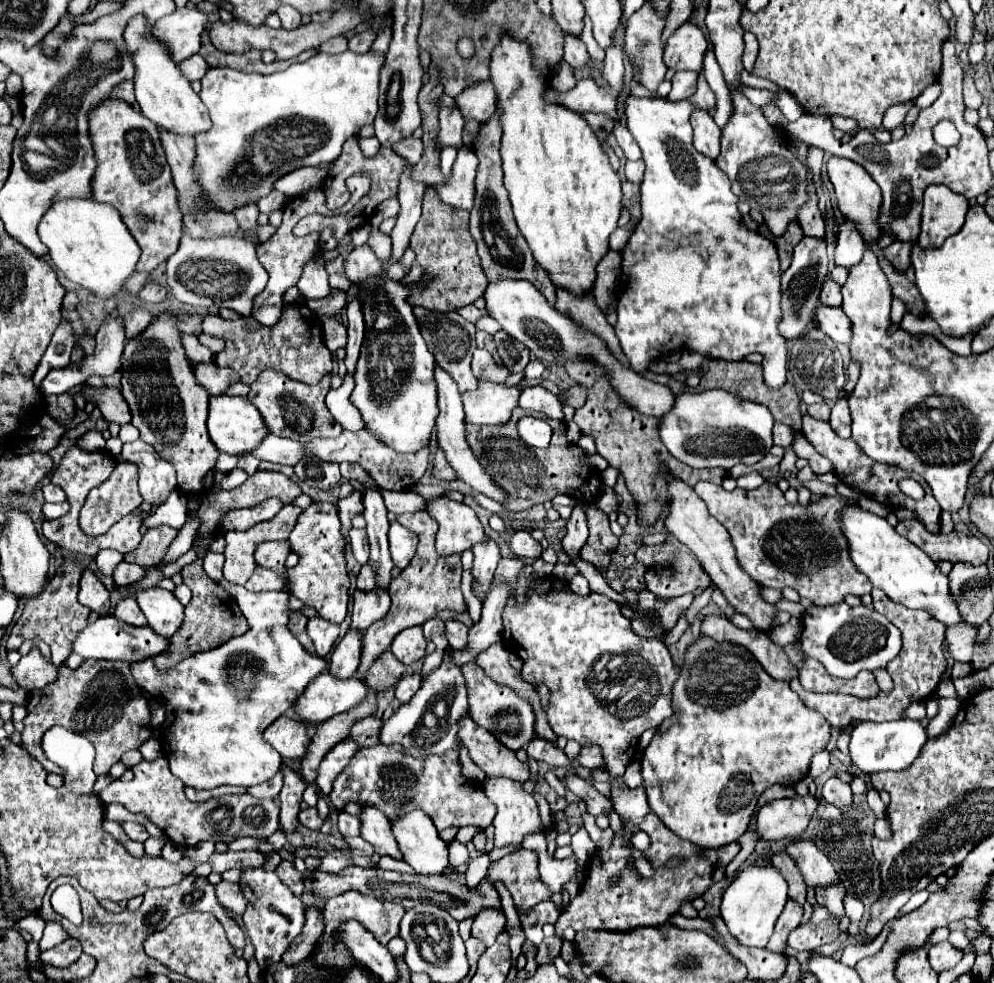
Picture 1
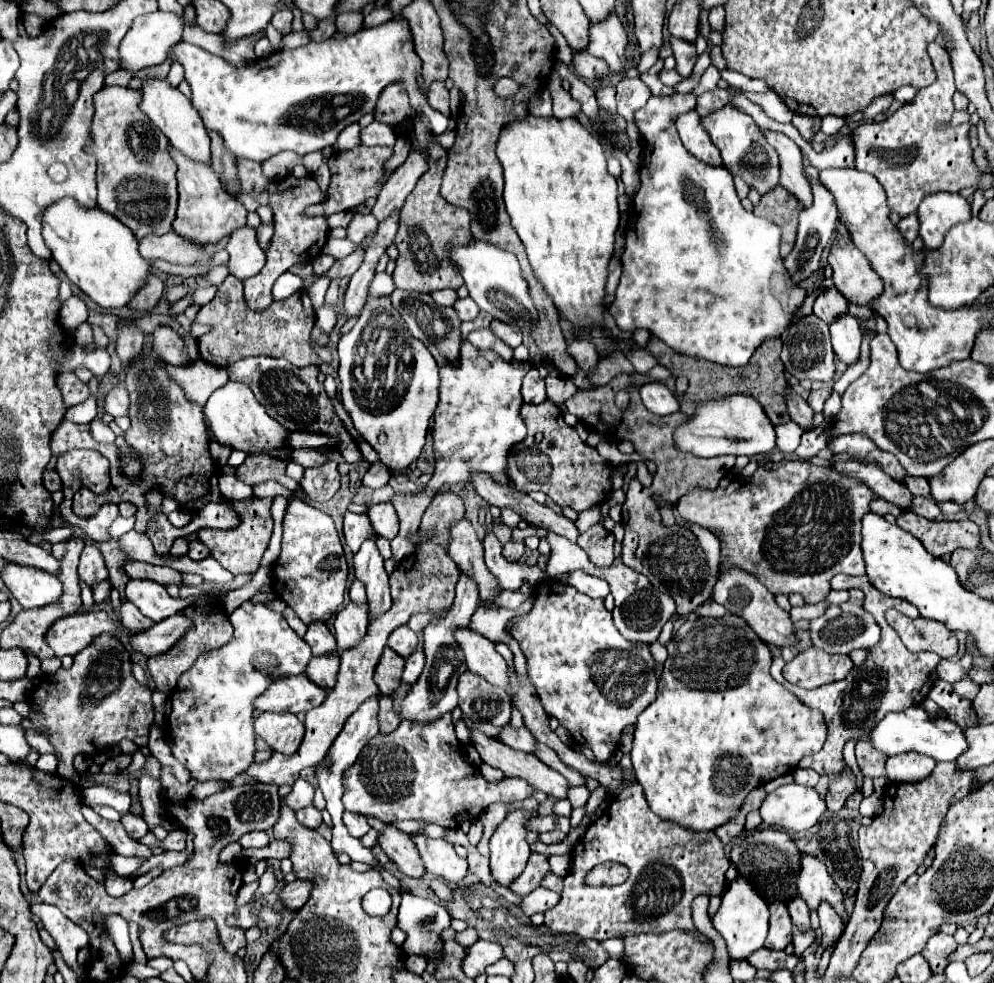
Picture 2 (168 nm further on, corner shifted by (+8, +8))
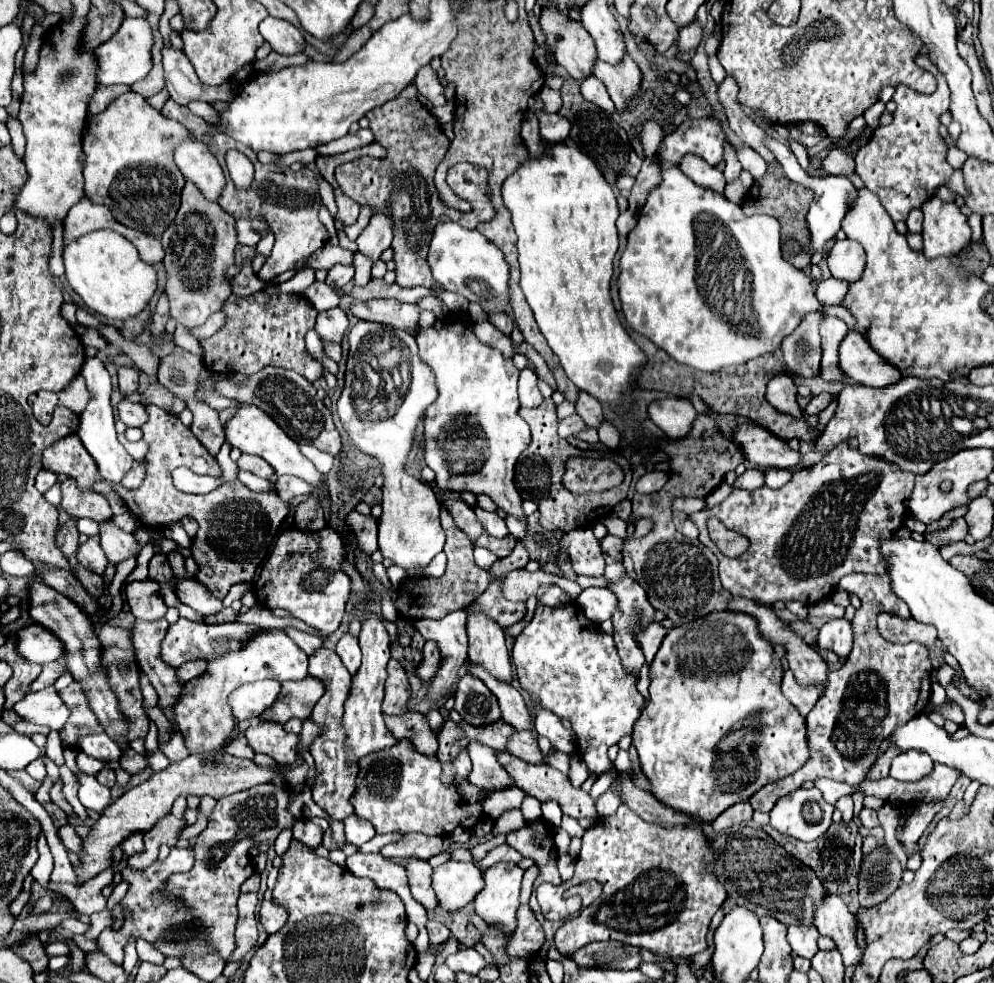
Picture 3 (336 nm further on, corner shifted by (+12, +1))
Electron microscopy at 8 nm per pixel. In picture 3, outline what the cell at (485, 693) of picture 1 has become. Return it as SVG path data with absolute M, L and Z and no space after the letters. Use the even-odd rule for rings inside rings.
M463 675L459 679L455 691L455 709L471 725L487 725L501 719L495 695L481 679L473 675Z

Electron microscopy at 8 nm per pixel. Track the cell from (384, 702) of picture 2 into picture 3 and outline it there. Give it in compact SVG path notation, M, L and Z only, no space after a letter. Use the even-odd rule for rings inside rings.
M407 713L401 717L385 715L385 723L389 731L401 741L407 739L421 755L435 755L437 753L437 737L433 735L425 715L421 713Z

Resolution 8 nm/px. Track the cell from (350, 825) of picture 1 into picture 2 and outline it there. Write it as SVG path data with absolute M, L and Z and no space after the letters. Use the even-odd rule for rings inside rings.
M345 812L343 814L343 824L347 826L347 830L349 830L349 834L353 838L361 838L369 830L365 816L363 814L355 814L355 812Z

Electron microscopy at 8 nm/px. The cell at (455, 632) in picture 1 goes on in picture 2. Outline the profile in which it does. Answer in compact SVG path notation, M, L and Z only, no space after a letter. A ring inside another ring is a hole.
M459 628L455 630L455 640L459 648L465 654L467 668L479 676L483 676L487 682L505 688L509 682L507 676L507 664L503 656L495 650L495 644L483 638L481 634L473 632L471 628Z

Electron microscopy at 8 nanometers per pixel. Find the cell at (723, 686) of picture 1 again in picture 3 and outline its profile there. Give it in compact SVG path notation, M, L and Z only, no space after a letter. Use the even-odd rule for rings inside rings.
M713 611L707 617L695 619L693 625L683 625L683 627L671 629L667 633L667 637L663 639L663 645L657 651L657 655L655 655L651 667L649 667L649 677L651 677L649 701L647 701L645 709L641 711L641 717L635 723L633 745L639 751L641 769L643 769L643 775L651 781L653 795L657 795L657 799L661 799L665 805L669 805L673 809L679 809L683 813L689 813L689 815L697 817L701 823L711 823L725 809L729 809L731 805L747 801L763 785L779 781L779 779L795 773L807 761L809 751L807 751L807 725L805 725L805 719L799 715L799 711L781 693L783 665L781 665L779 659L775 659L773 643L761 635L753 615L747 615L747 613L741 613L741 611Z

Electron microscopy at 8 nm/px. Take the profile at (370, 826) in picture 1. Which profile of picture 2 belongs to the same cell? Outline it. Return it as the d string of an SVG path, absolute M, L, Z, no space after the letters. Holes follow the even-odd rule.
M385 826L385 830L379 832L379 846L399 866L403 874L413 878L421 878L425 874L423 862L419 860L409 834L397 830L395 826Z

